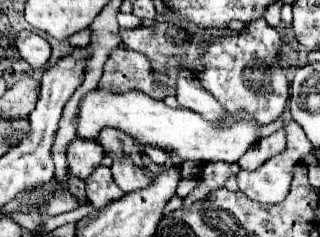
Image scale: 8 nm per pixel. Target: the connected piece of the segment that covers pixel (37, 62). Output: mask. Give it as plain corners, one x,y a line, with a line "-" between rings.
20,32
16,40
16,48
20,56
32,66
32,68
44,68
44,64
50,60
50,44
44,36
34,32

